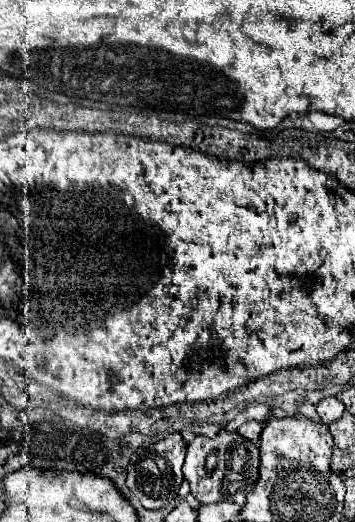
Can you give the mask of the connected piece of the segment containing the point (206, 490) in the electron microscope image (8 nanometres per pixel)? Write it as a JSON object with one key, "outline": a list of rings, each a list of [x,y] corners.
{"outline":[[[220,430],[216,438],[196,436],[186,448],[186,460],[182,466],[184,478],[190,482],[190,492],[200,504],[216,504],[216,502],[234,502],[244,504],[246,494],[258,480],[260,466],[260,450],[254,442],[242,438],[238,432]]]}

